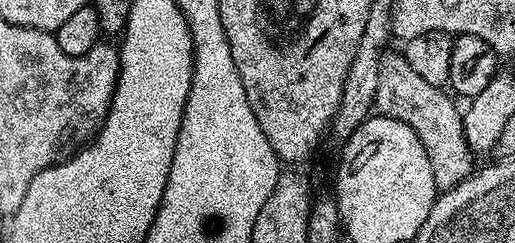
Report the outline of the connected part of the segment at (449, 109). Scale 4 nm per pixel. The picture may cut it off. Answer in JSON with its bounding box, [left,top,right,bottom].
[374,54,474,190]

